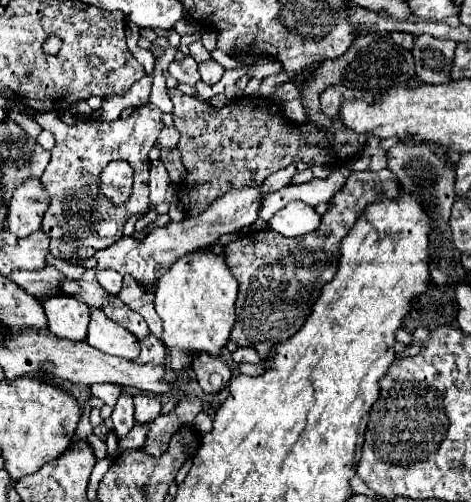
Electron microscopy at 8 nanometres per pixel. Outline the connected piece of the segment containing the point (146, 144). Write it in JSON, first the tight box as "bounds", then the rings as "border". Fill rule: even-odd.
{"bounds":[34,105,164,259],"border":[[[142,105],[136,107],[134,115],[130,115],[128,119],[114,119],[104,123],[86,119],[78,121],[76,125],[66,125],[53,111],[34,113],[36,123],[56,137],[52,159],[42,175],[42,185],[50,195],[50,207],[44,215],[42,231],[50,237],[50,253],[54,257],[62,259],[92,257],[96,251],[114,245],[122,237],[122,227],[134,213],[144,213],[148,209],[150,205],[148,153],[164,127],[160,115],[162,111],[158,107]],[[116,159],[128,161],[134,169],[134,191],[122,207],[112,207],[98,191],[100,171],[110,161]]]}

